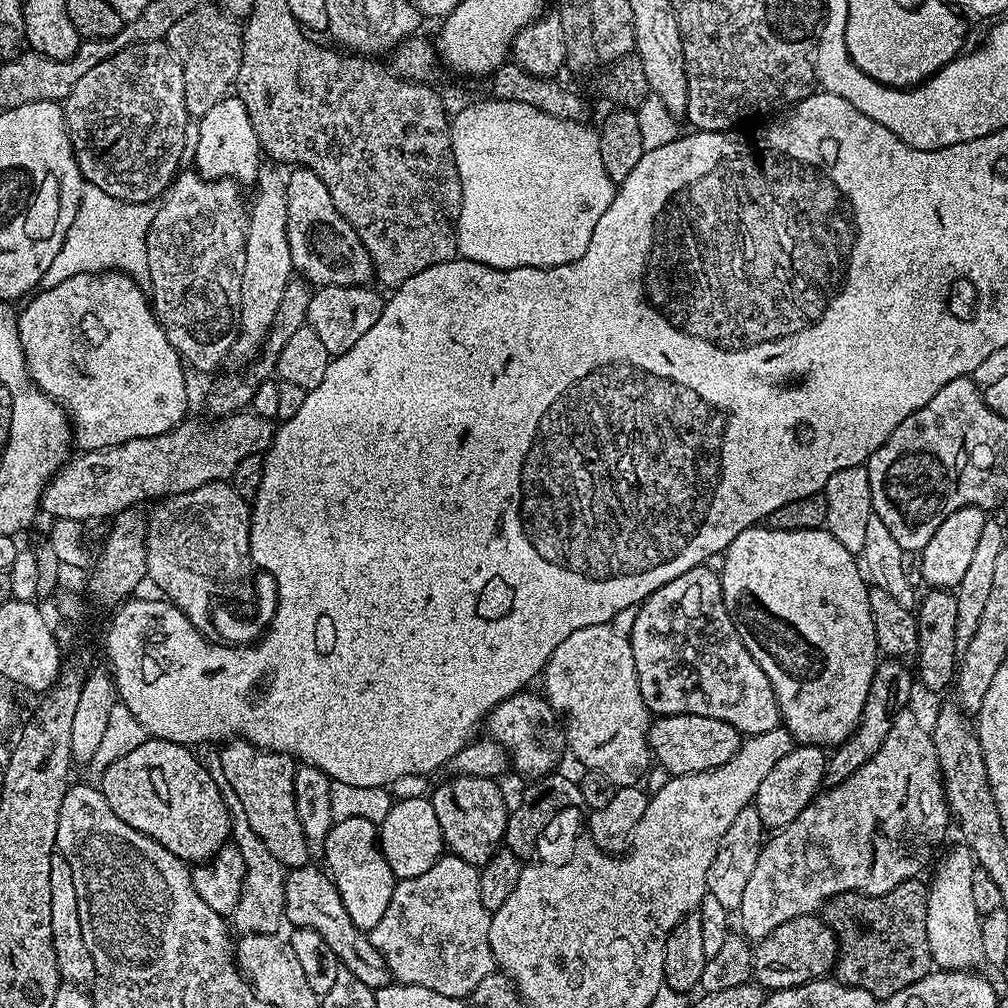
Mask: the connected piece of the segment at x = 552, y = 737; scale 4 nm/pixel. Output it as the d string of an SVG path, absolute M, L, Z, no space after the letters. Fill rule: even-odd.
M532 690L515 692L506 698L486 721L487 735L496 740L510 757L513 769L517 768L527 778L539 778L549 775L552 768L560 760L560 755L565 755L566 741L558 712L549 704L543 695L535 696Z

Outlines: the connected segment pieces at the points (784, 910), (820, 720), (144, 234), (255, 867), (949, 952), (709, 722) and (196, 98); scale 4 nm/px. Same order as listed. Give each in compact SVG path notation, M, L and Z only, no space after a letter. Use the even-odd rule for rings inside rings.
M912 710L899 712L894 718L894 726L890 726L890 734L886 734L886 742L882 742L878 754L874 754L866 766L846 778L846 782L821 791L794 822L765 839L743 891L738 909L739 931L755 942L778 930L782 922L819 913L832 897L843 892L881 896L902 882L917 879L927 866L932 851L943 842L948 824L950 828L950 809L944 796L944 782L931 731L920 725Z
M753 526L742 530L734 542L725 550L725 565L722 566L720 581L722 582L722 598L726 602L726 610L738 630L738 638L742 638L742 646L750 650L750 658L762 666L762 674L770 678L770 686L774 686L774 694L778 698L780 718L783 727L800 744L814 744L817 746L839 746L856 731L862 706L866 706L866 694L870 690L870 682L874 678L874 670L878 663L878 649L874 634L874 618L870 614L869 585L866 583L865 573L858 563L857 557L838 538L834 538L824 528L769 528L767 526Z
M85 183L78 214L74 214L74 222L62 242L62 250L58 250L54 262L50 262L50 270L42 274L39 287L53 288L78 274L113 271L132 277L139 288L150 289L148 231L155 213L156 208L151 203L128 204L112 198L96 185Z
M229 791L224 792L224 800L228 803L228 811L233 819L231 843L242 854L242 862L246 862L246 878L240 887L238 906L230 913L230 924L233 929L237 928L240 936L253 936L254 934L266 934L267 936L277 935L281 931L280 924L285 923L284 919L284 877L286 869L283 864L266 850L262 838L254 834L250 822L244 817L242 806L235 794Z
M963 842L944 856L928 884L926 898L926 938L930 942L933 965L940 970L972 970L983 961L982 914L974 906L973 883L978 865L970 849Z
M678 714L653 719L648 726L648 746L655 763L673 776L705 772L722 766L734 758L740 748L742 733L730 722L718 718L702 718L698 714Z
M215 3L198 6L186 18L170 26L166 43L180 61L185 83L185 102L189 117L205 116L215 103L233 91L242 66L242 28Z

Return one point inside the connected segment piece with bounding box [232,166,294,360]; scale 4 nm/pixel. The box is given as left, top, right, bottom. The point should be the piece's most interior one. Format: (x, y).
(268, 269)

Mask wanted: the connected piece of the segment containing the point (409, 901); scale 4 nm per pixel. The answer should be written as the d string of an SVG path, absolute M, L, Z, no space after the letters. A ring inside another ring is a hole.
M444 854L426 874L397 883L386 914L370 933L395 983L426 986L450 998L468 998L478 982L493 973L497 963L490 950L492 913L482 906L479 881L477 865Z

